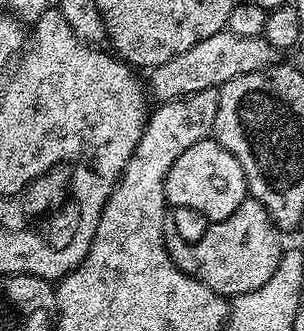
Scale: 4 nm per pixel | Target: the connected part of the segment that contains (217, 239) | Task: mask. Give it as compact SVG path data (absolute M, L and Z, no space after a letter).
M247 197L224 221L210 223L207 231L195 243L185 243L174 225L166 228L166 248L172 261L185 275L208 285L220 296L233 297L252 293L276 273L282 260L283 232L274 224L268 209L260 201Z

